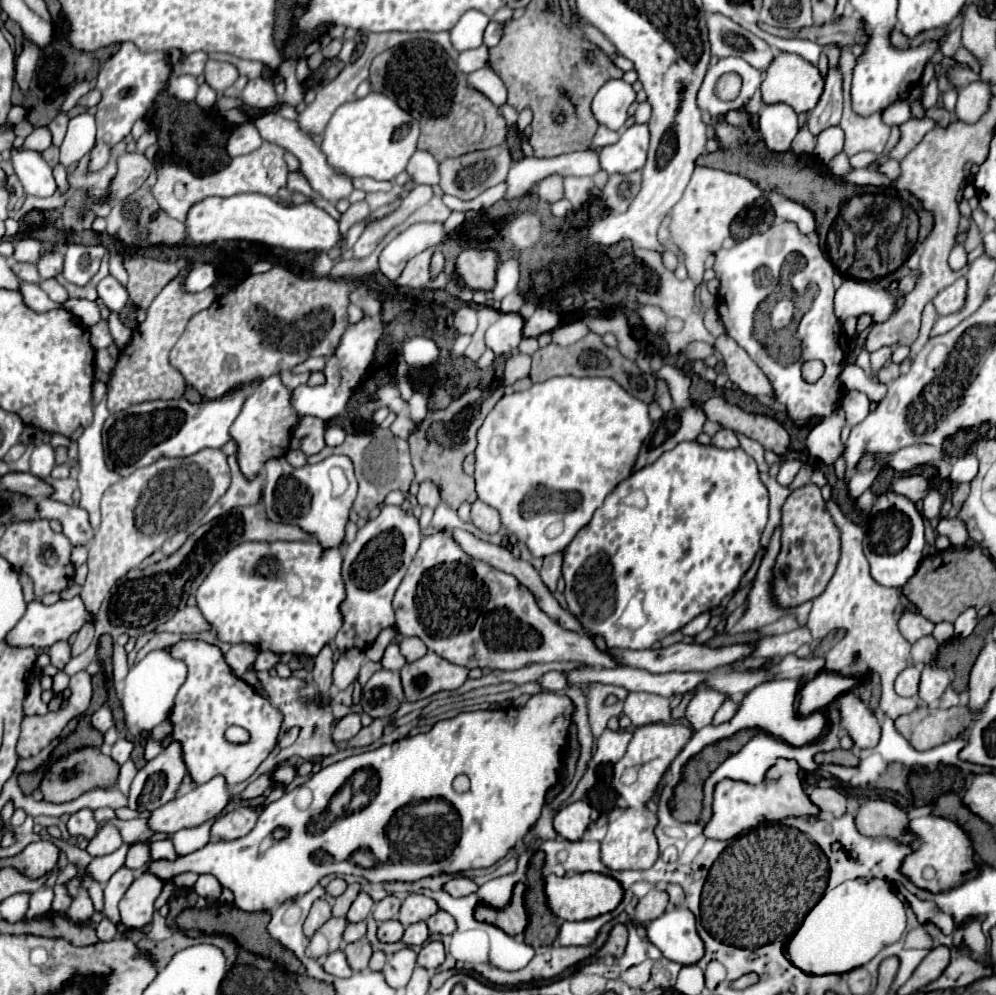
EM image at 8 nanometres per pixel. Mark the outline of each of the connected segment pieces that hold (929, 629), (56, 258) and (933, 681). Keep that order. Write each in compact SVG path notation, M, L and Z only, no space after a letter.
M904 610L898 618L898 630L900 634L910 642L914 644L916 640L920 640L922 636L928 636L932 634L934 630L934 624L928 622L924 616L920 616L918 612L912 612L912 610Z
M56 250L56 254L44 254L44 258L40 258L40 262L36 264L40 278L42 280L56 278L62 272L62 262L64 260L62 260L62 254L58 250Z
M926 664L922 670L922 678L920 678L920 686L918 686L918 694L926 704L936 704L936 700L942 696L942 692L946 690L946 686L950 684L950 678L946 674L944 668Z

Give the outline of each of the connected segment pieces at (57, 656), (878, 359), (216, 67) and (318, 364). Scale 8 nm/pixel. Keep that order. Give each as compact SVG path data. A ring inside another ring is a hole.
M56 642L56 644L48 650L48 656L50 656L50 662L52 662L54 668L64 670L64 666L68 664L68 660L72 658L70 644L68 644L68 642Z
M884 346L884 348L880 348L880 350L876 350L876 352L872 352L870 356L870 368L872 368L872 372L878 372L888 360L890 360L890 354L892 354L892 348L890 346Z
M208 60L208 62L206 62L204 76L206 76L206 82L208 82L216 92L224 92L226 88L230 88L230 86L236 82L238 70L236 70L236 66L232 66L230 62Z
M308 358L302 364L296 364L294 368L290 368L292 374L302 374L302 372L318 372L324 370L326 366L326 358Z

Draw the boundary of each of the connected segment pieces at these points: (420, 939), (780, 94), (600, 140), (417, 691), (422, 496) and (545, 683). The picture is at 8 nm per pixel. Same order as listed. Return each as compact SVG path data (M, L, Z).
M426 922L410 924L410 926L404 930L404 936L402 936L402 942L404 942L406 946L422 946L426 940L428 940Z
M780 52L774 56L770 66L766 68L760 90L762 90L762 102L764 104L784 102L800 114L800 112L810 112L816 106L816 102L824 90L824 80L820 78L818 68L812 66L810 62L804 62L804 58L800 58L798 54Z
M598 126L592 144L594 144L594 148L604 148L604 146L608 146L608 144L618 142L618 138L620 138L618 132L614 132L614 130L606 128L606 126Z
M436 652L408 662L402 670L402 686L408 702L428 698L440 690L456 690L468 680L468 668L446 662Z
M424 480L420 482L420 490L418 490L418 504L420 506L432 506L436 508L440 502L440 490L434 482L430 480Z
M548 672L544 674L544 678L540 680L540 686L548 692L560 692L564 688L568 688L568 678L562 672Z

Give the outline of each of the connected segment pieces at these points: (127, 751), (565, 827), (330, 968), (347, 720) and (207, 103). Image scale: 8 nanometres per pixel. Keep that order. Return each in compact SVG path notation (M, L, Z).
M120 738L114 746L112 746L112 758L122 766L132 753L132 742L128 742L126 738Z
M572 802L554 816L554 830L566 840L580 840L590 824L590 804Z
M336 950L336 952L328 954L328 958L326 958L326 962L324 962L322 966L324 966L324 970L326 970L328 974L332 974L332 976L338 976L338 978L348 978L348 976L352 976L352 970L350 970L350 966L348 966L346 956L344 956L342 950Z
M348 714L342 720L336 722L334 732L332 732L332 740L334 742L342 742L342 740L350 740L352 736L356 736L360 732L362 724L360 724L360 716L358 714Z
M202 84L202 86L198 88L198 94L196 94L196 104L198 104L200 108L208 110L208 108L212 108L212 106L214 106L216 96L218 96L218 94L216 94L208 84Z

